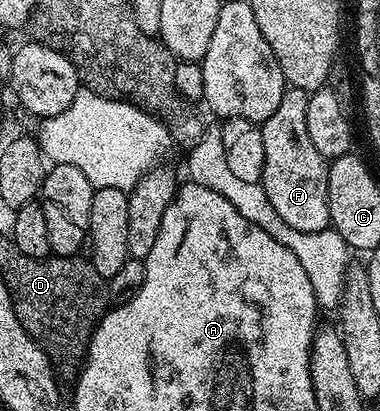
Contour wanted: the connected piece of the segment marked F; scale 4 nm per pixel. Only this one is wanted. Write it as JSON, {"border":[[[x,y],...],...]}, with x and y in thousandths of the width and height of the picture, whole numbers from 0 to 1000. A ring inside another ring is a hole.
{"border":[[[758,212],[732,253],[732,265],[711,275],[684,311],[689,353],[700,360],[700,392],[684,445],[711,499],[732,516],[732,528],[787,557],[795,567],[837,567],[866,560],[868,509],[863,506],[863,397],[826,363],[816,321],[805,314],[805,255],[813,224]]]}

